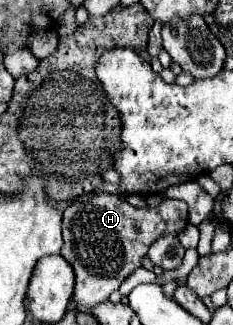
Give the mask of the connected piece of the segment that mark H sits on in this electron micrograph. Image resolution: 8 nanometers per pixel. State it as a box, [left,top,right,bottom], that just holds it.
[61,193,187,309]

